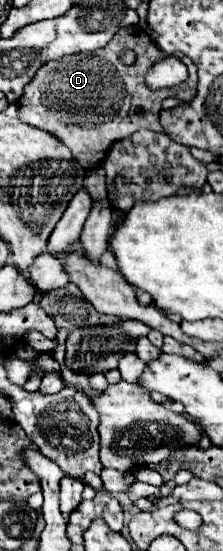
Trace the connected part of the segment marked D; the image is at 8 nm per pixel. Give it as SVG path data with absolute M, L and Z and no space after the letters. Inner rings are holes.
M127 27L125 31L117 31L113 39L107 43L107 47L97 49L93 53L79 53L75 57L61 57L55 61L45 63L33 77L33 81L25 87L23 97L19 99L19 119L23 123L29 123L33 127L45 129L59 137L71 151L77 163L81 163L85 169L101 165L105 159L105 153L115 141L127 139L139 129L151 129L161 131L159 113L161 113L161 101L155 97L149 97L149 87L145 83L147 71L163 59L163 53L157 49L157 45L149 39L149 35L141 27ZM123 51L135 51L137 59L133 65L125 67L121 63Z

